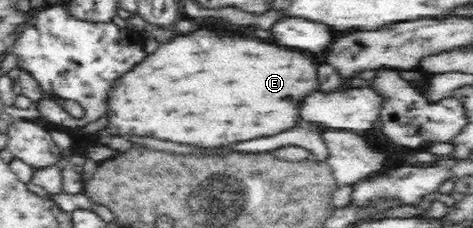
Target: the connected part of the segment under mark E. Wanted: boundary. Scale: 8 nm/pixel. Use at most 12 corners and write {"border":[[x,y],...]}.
{"border":[[205,29],[119,83],[111,131],[201,147],[293,129],[311,55]]}

